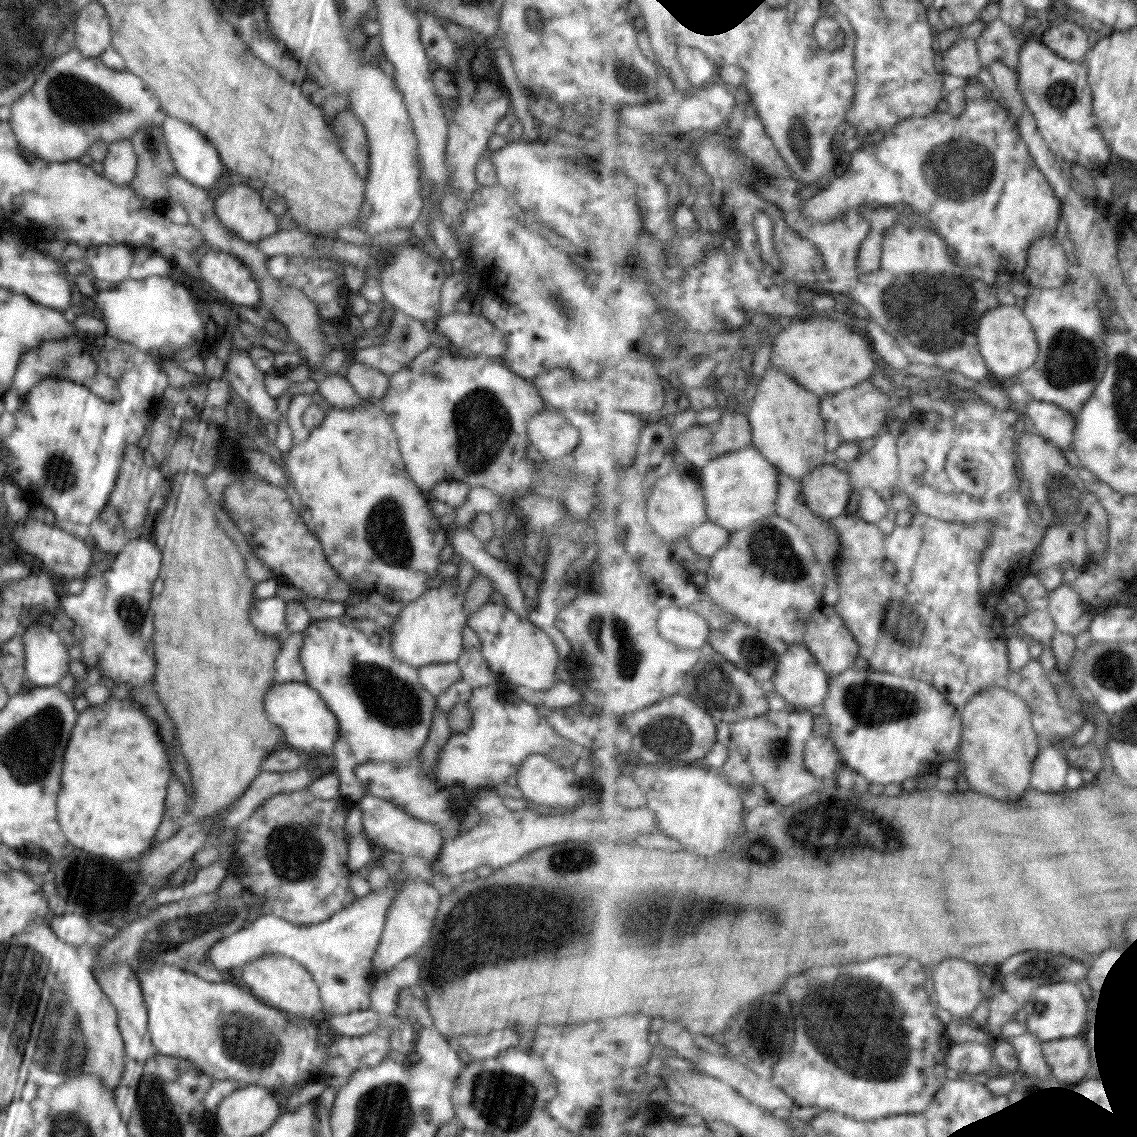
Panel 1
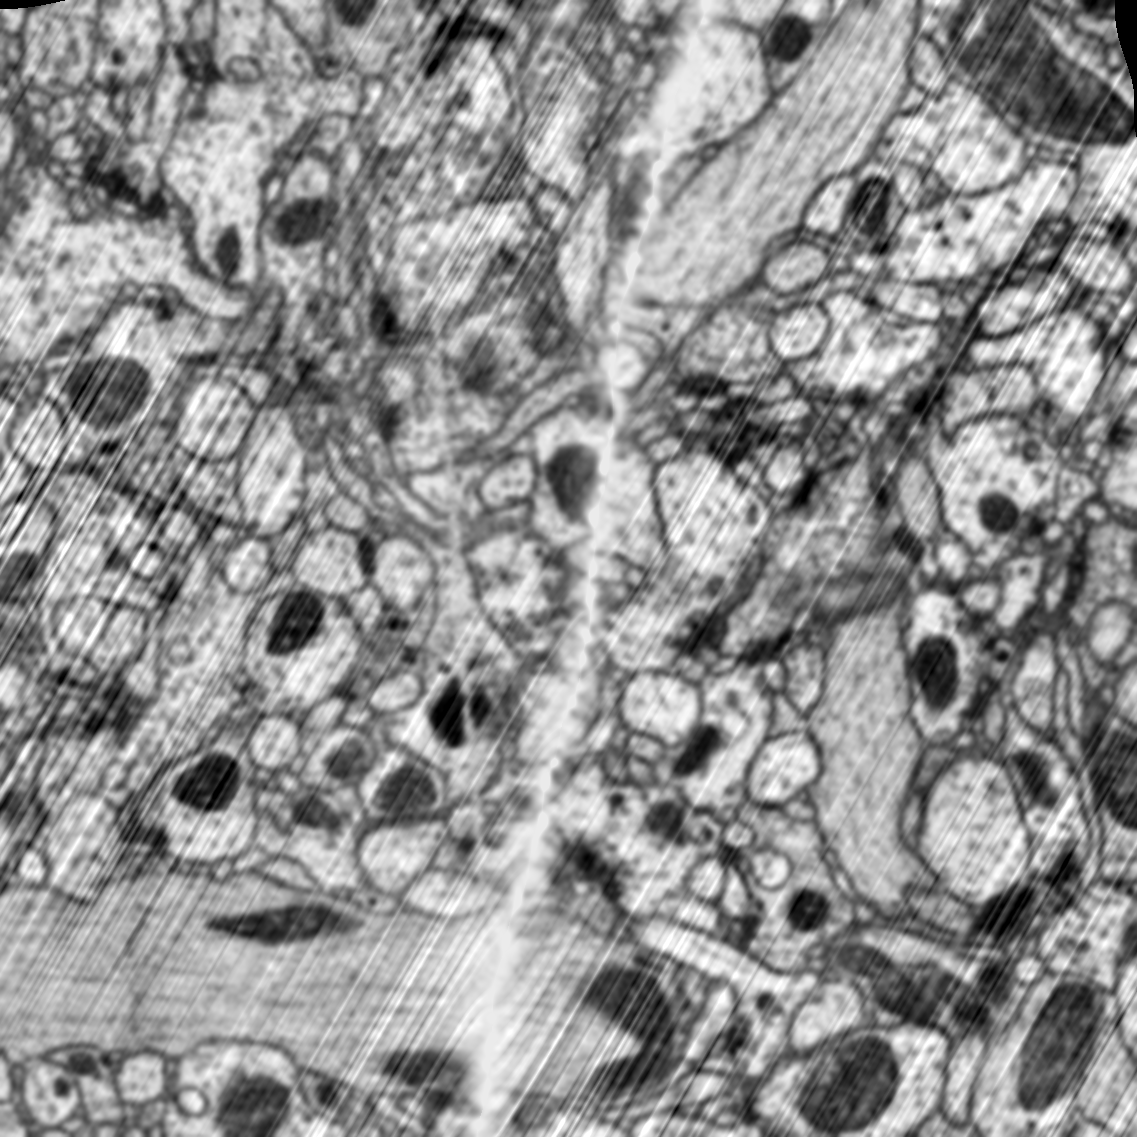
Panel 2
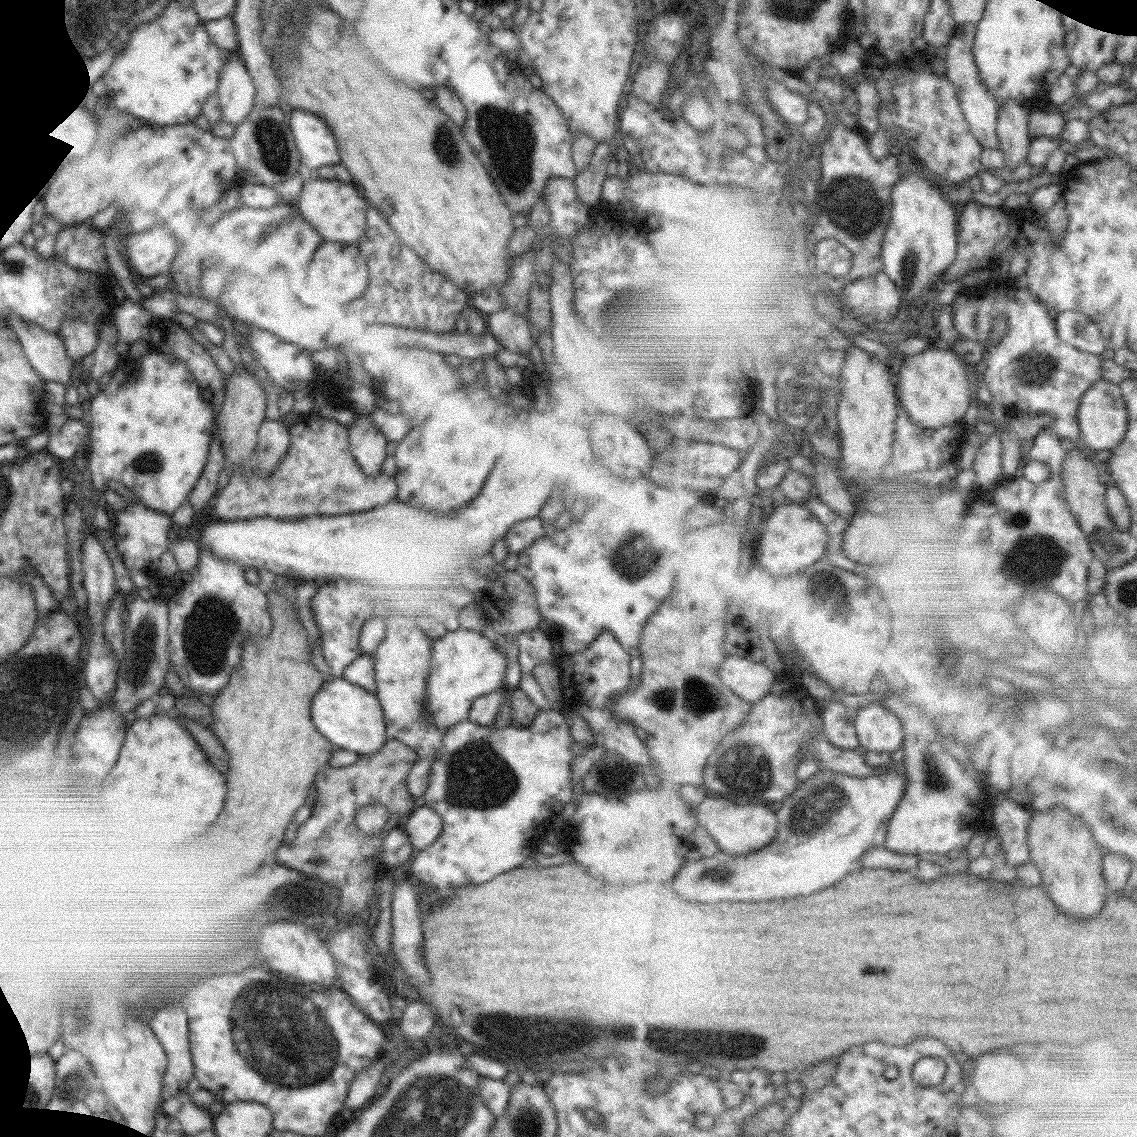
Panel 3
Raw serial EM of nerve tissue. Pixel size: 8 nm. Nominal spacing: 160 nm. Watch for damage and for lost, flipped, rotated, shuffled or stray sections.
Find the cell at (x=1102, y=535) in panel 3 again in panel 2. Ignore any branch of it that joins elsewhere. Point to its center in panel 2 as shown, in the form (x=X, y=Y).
(x=7, y=577)

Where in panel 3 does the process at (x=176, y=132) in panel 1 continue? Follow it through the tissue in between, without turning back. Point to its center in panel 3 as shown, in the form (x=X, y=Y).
(x=314, y=141)

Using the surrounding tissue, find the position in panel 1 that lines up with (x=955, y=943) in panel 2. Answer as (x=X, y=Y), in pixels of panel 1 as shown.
(x=135, y=903)

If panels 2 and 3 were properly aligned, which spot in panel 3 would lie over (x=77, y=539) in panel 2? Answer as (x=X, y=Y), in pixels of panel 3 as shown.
(x=1053, y=521)

